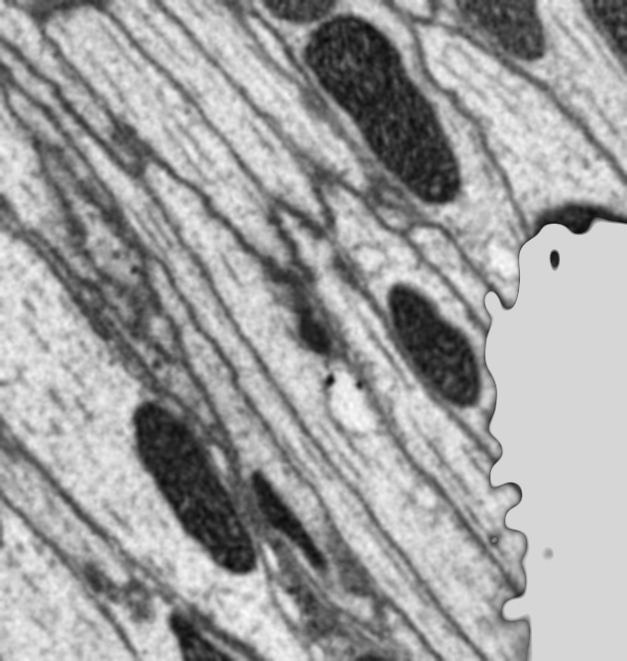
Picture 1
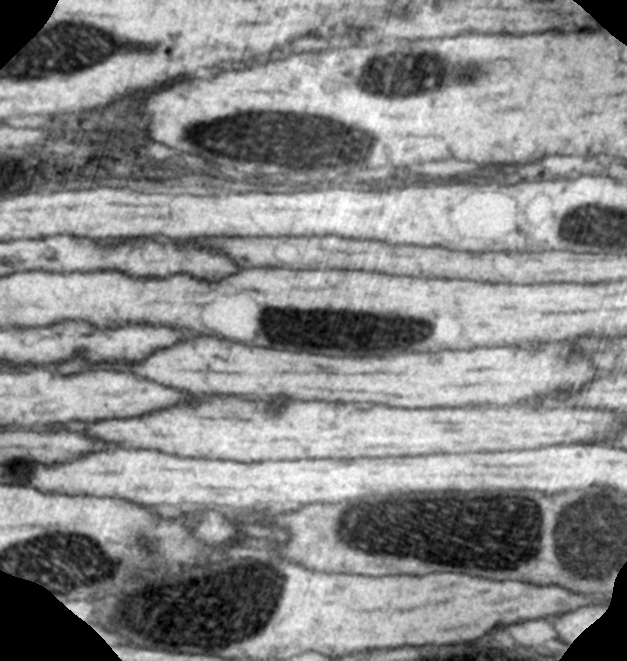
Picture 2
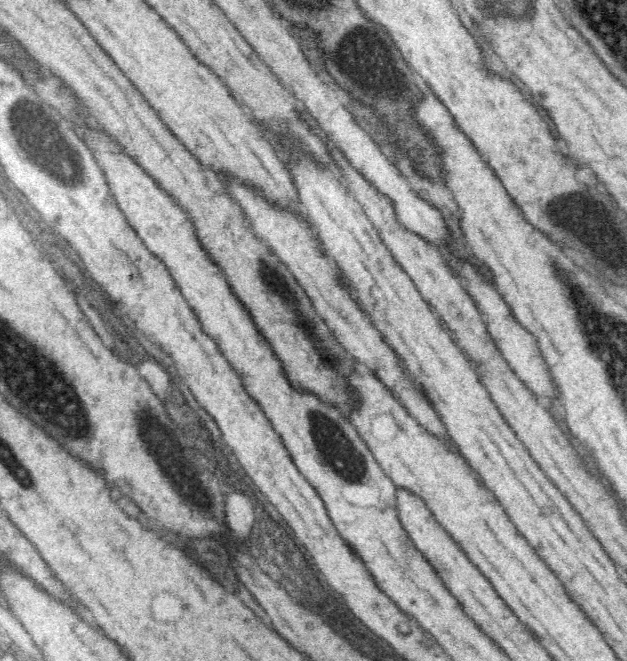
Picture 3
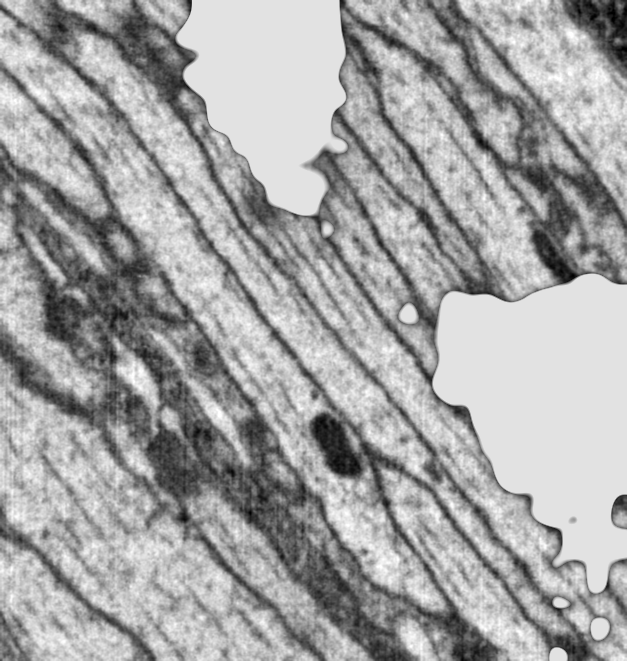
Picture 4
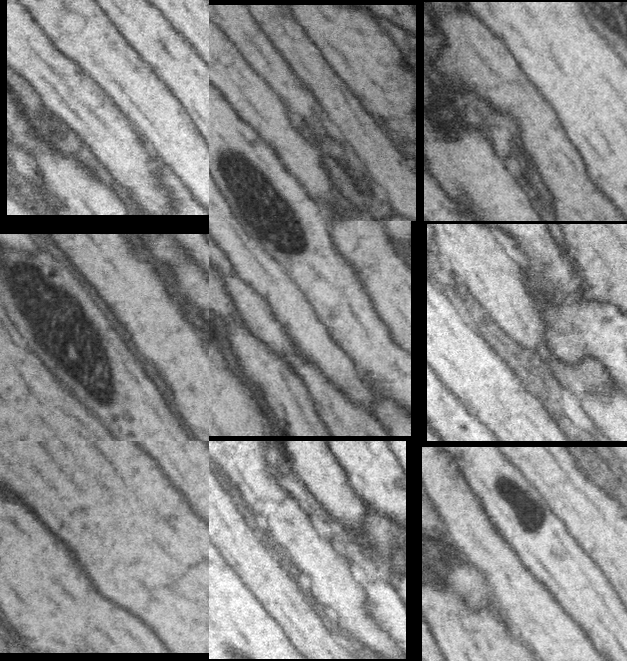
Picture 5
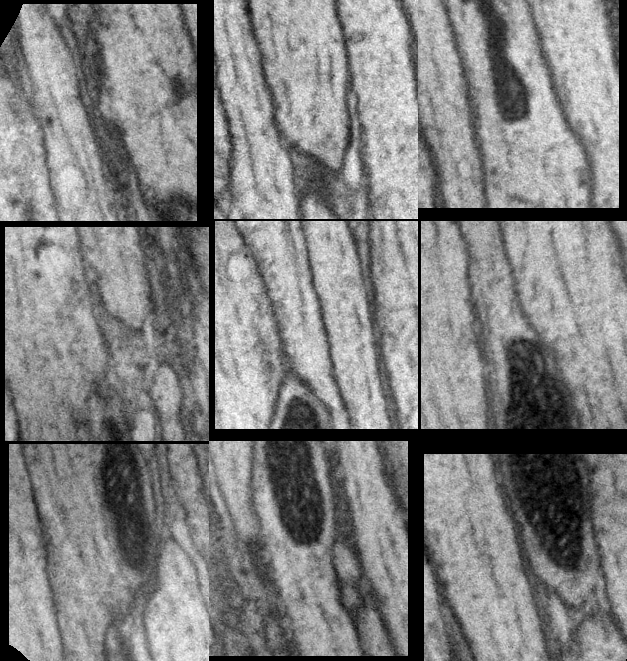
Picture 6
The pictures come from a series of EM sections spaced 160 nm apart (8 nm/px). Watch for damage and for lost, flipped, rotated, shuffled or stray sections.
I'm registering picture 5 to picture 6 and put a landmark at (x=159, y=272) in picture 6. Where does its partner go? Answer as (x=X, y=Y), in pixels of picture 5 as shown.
(x=494, y=327)

